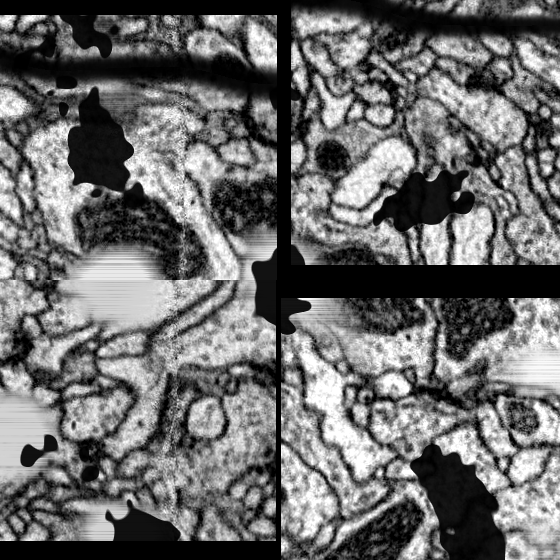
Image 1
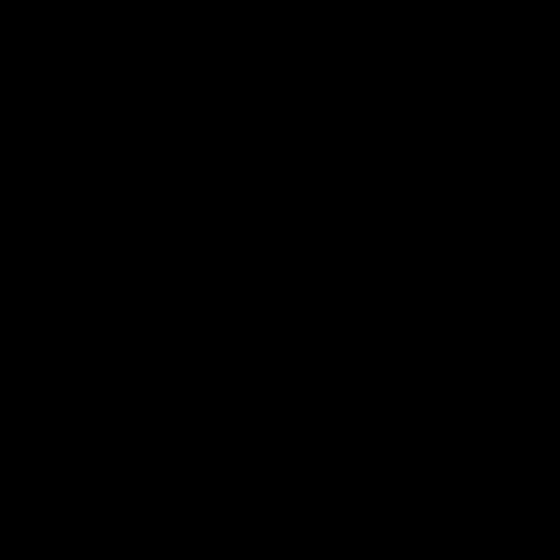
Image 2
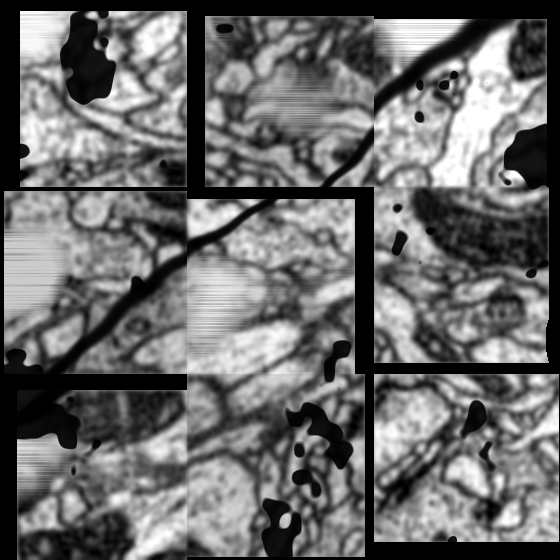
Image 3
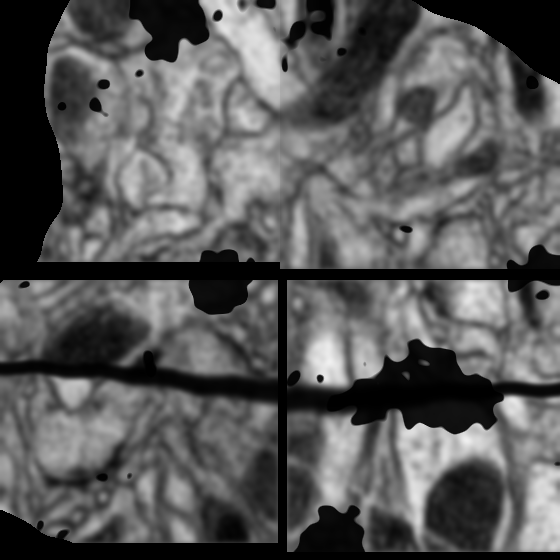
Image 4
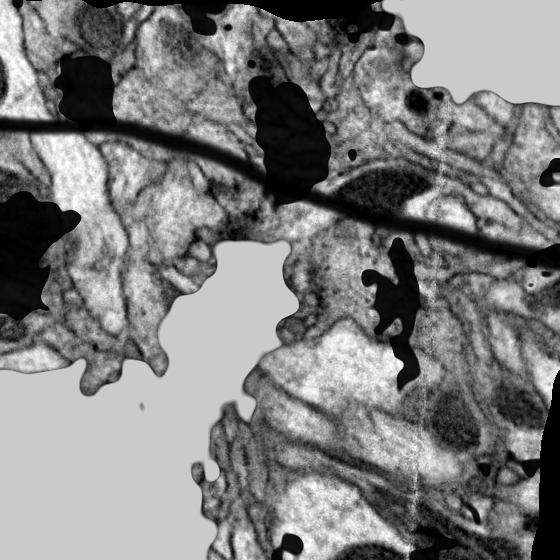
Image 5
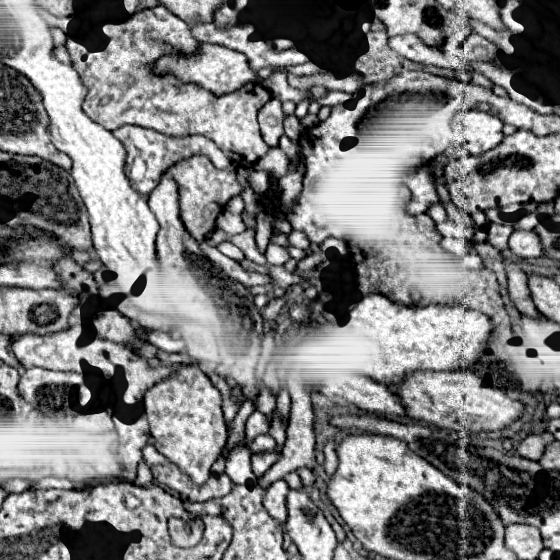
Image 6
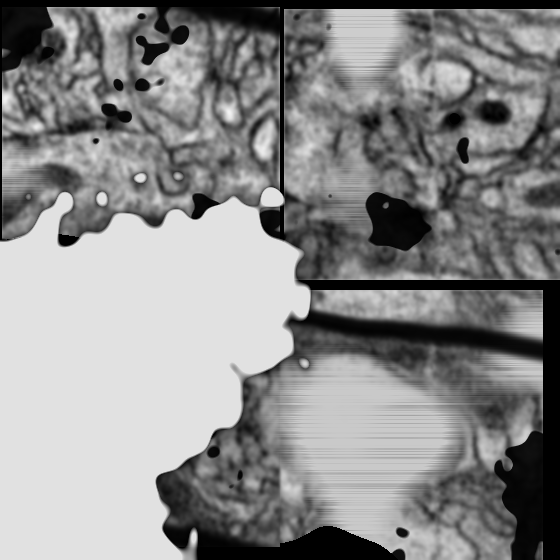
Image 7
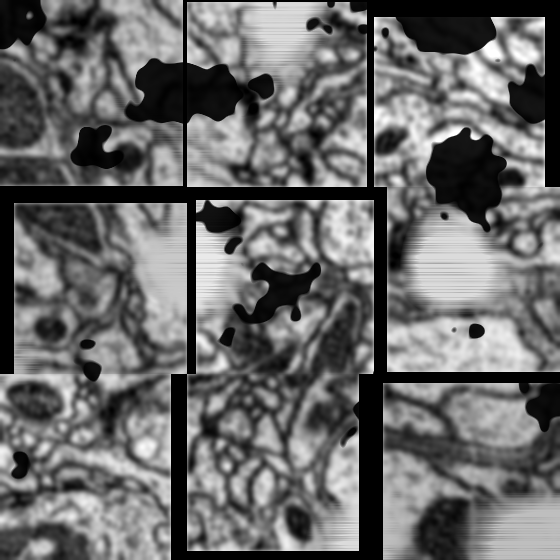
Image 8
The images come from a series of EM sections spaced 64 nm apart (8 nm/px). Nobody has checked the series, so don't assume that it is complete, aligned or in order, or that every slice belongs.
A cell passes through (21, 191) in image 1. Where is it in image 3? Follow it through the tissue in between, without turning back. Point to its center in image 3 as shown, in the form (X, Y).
(269, 473)

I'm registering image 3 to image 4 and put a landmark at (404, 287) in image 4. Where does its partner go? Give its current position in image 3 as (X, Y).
(347, 382)

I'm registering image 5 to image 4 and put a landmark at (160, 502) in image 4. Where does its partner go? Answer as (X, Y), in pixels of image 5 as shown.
(519, 319)

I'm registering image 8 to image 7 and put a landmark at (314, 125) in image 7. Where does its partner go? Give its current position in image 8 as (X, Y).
(334, 176)

